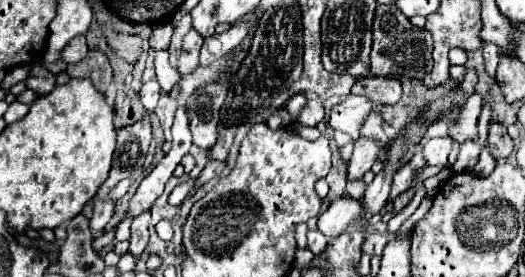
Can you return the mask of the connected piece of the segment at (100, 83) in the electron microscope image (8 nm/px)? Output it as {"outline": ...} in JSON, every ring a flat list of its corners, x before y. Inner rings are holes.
{"outline":[[88,51,88,55,82,61,68,65,66,73,70,77,90,79,100,93,104,93,106,87,112,83,112,67,108,63,108,57,102,55,100,51]]}

